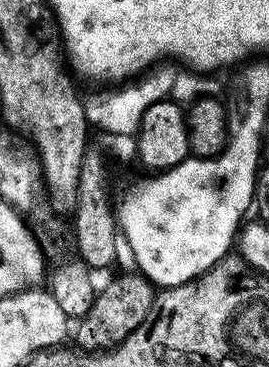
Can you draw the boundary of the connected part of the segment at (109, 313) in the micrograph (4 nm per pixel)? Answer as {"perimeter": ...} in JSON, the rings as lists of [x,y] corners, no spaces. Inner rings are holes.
{"perimeter":[[[140,272],[133,273],[122,274],[119,278],[112,279],[103,290],[101,287],[95,293],[88,312],[77,319],[78,331],[75,334],[73,331],[72,338],[79,342],[77,345],[83,351],[84,349],[113,351],[148,316],[154,303],[156,287]]]}

